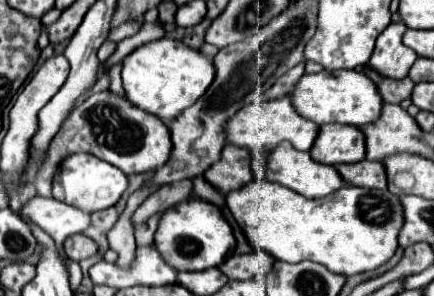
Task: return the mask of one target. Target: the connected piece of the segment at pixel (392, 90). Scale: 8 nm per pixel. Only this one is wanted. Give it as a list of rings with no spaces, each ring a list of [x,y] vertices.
[[[366,66],[366,74],[370,80],[376,82],[384,102],[390,102],[390,104],[400,104],[404,98],[408,98],[412,94],[412,88],[414,88],[414,82],[410,78],[402,78],[402,80],[396,80],[396,78],[386,78],[382,74],[378,74],[376,70],[368,68]]]

